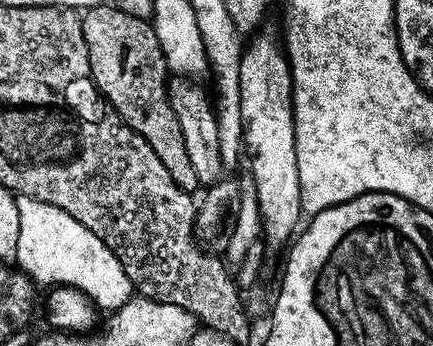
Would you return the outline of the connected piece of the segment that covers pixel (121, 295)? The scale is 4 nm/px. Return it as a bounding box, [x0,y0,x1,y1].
[17,196,133,310]

